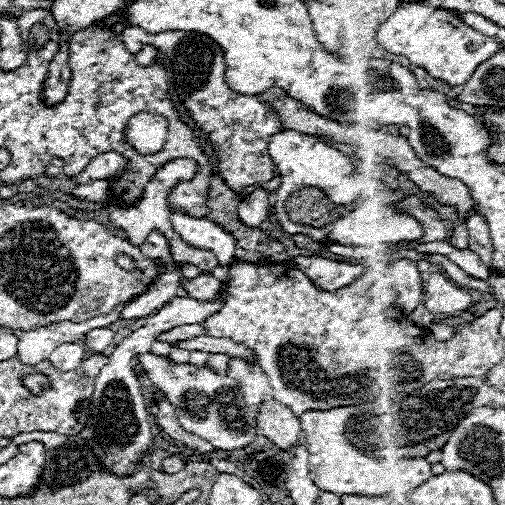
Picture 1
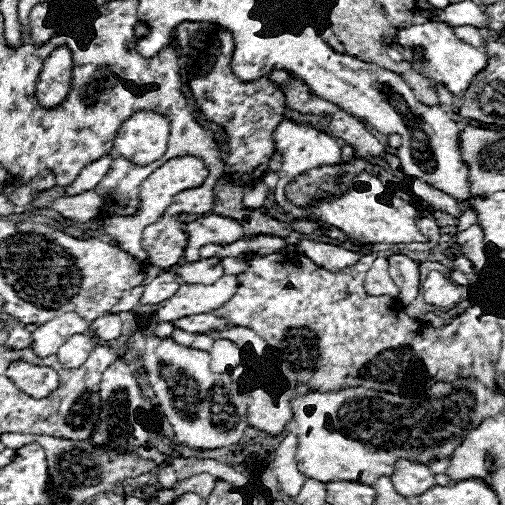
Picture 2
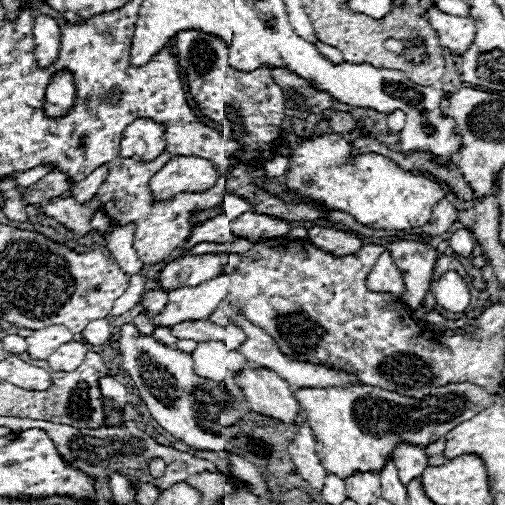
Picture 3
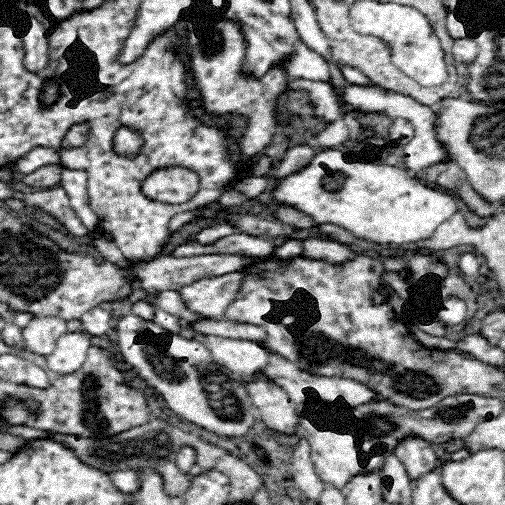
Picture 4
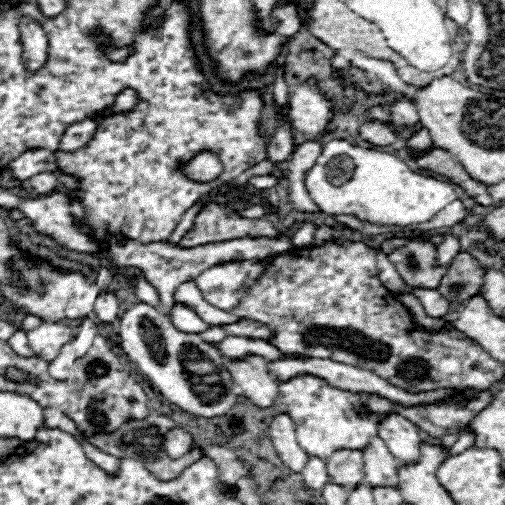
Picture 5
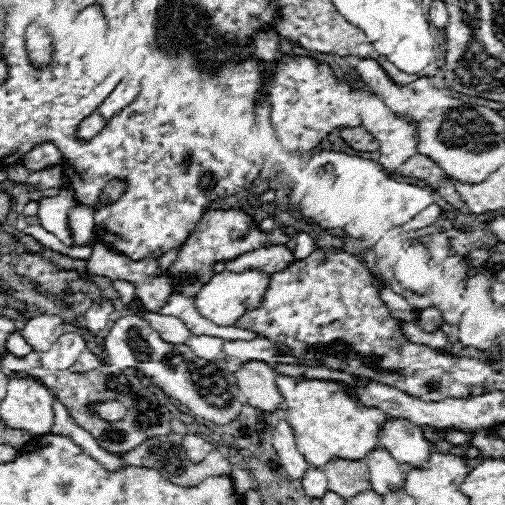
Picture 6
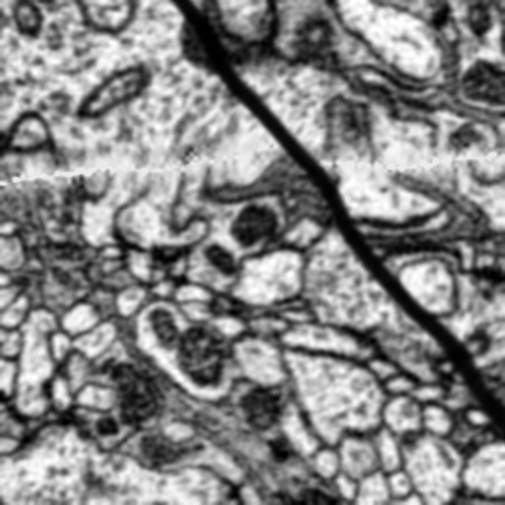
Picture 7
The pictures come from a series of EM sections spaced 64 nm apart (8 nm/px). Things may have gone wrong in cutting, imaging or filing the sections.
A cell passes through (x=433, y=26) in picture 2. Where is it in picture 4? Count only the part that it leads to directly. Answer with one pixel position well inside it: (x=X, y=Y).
(x=465, y=52)

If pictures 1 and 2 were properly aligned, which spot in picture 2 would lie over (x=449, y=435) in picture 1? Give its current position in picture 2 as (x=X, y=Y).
(x=453, y=448)

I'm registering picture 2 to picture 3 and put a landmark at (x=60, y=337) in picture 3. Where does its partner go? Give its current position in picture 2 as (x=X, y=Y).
(x=71, y=328)

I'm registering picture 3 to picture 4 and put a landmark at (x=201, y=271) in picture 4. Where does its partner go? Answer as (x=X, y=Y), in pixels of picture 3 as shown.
(x=207, y=268)

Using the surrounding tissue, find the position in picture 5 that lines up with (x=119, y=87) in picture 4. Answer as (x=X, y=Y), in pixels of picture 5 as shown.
(x=119, y=89)

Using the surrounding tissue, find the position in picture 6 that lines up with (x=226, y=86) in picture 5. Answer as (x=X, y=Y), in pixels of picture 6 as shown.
(x=205, y=83)

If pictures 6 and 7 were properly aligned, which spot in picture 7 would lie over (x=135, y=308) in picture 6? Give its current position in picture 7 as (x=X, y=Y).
(x=162, y=296)

